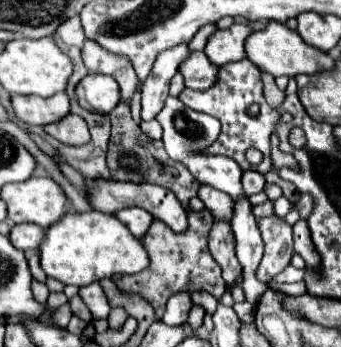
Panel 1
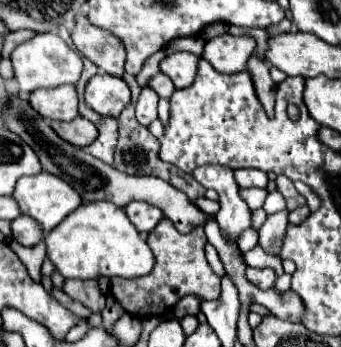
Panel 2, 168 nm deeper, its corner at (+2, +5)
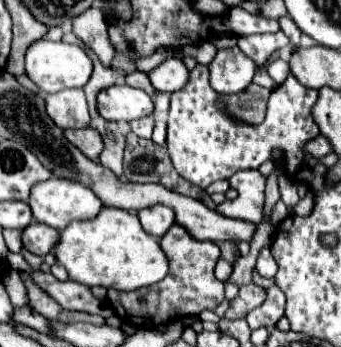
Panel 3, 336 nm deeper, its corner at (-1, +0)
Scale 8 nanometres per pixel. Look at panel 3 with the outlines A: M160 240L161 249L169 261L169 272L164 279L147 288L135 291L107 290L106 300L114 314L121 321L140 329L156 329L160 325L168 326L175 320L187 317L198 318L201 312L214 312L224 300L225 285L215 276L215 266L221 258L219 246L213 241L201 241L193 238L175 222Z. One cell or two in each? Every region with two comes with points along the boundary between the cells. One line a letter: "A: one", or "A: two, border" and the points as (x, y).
A: one

